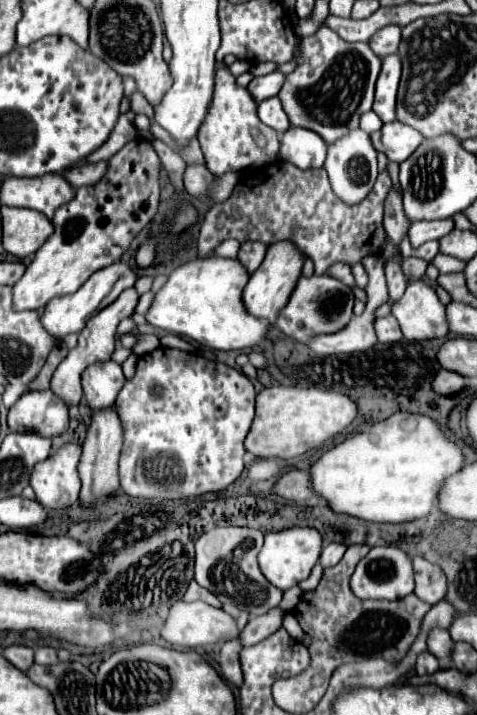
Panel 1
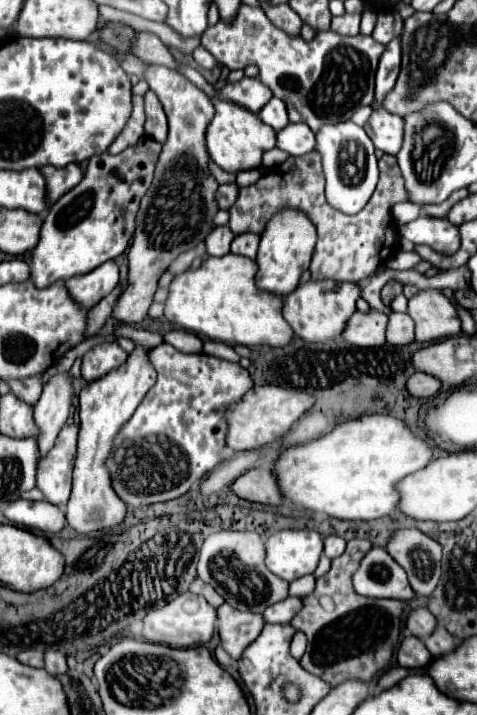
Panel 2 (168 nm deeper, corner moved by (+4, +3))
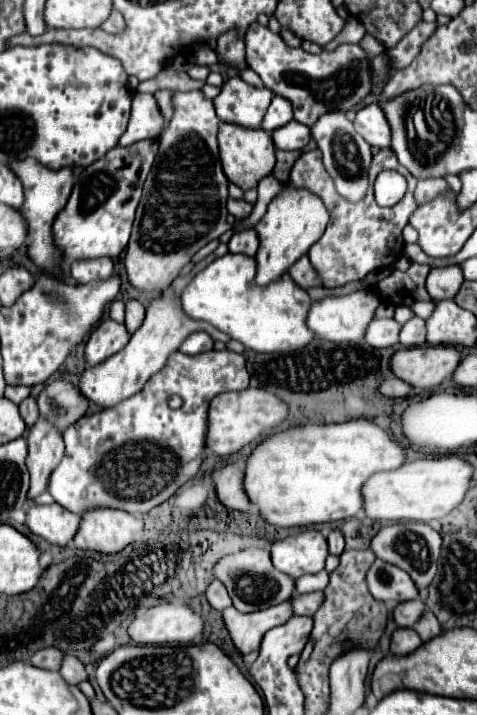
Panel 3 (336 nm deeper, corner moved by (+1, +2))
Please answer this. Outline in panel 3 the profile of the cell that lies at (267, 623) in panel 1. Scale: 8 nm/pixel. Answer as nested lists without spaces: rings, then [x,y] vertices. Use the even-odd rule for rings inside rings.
[[[307,593],[307,595],[293,595],[291,605],[293,605],[293,615],[313,615],[319,605],[323,603],[323,593]]]

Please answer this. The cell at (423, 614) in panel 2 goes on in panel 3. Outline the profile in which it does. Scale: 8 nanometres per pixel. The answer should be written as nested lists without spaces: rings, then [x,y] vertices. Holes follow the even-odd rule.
[[[413,599],[413,601],[405,601],[399,603],[393,611],[393,619],[397,623],[397,627],[413,627],[425,613],[425,603],[421,599]]]

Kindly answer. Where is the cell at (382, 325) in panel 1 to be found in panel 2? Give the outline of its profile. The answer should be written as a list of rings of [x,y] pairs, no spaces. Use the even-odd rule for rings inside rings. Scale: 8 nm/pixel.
[[[390,314],[388,322],[388,332],[386,332],[388,344],[394,346],[404,346],[414,342],[414,320],[408,314]]]

